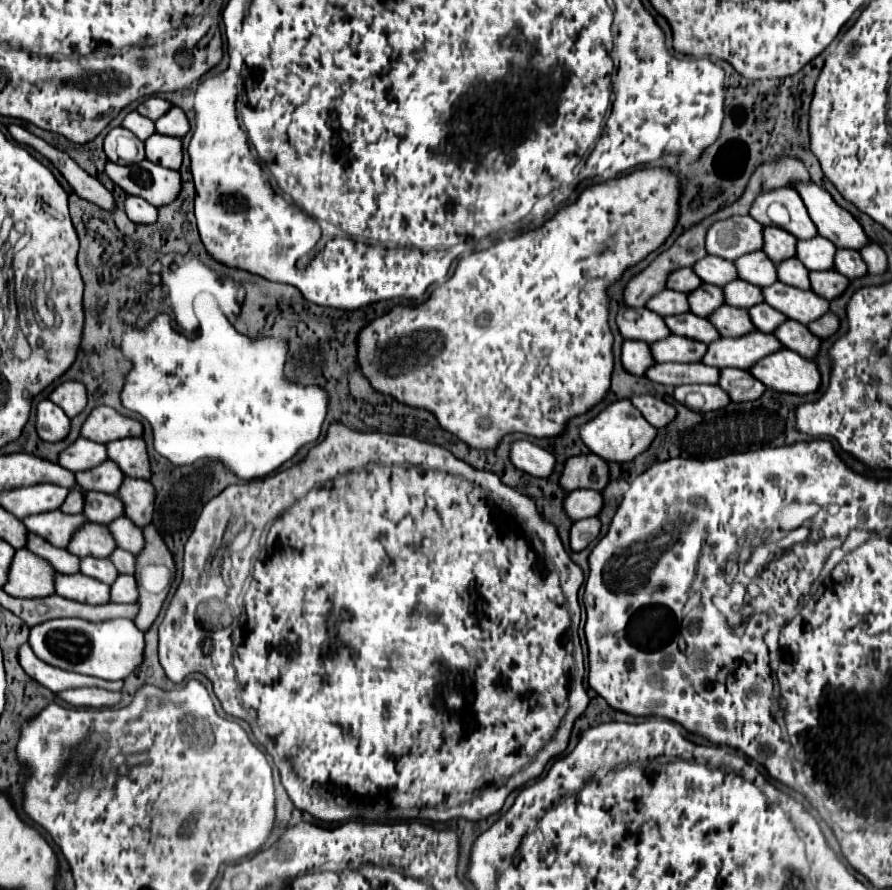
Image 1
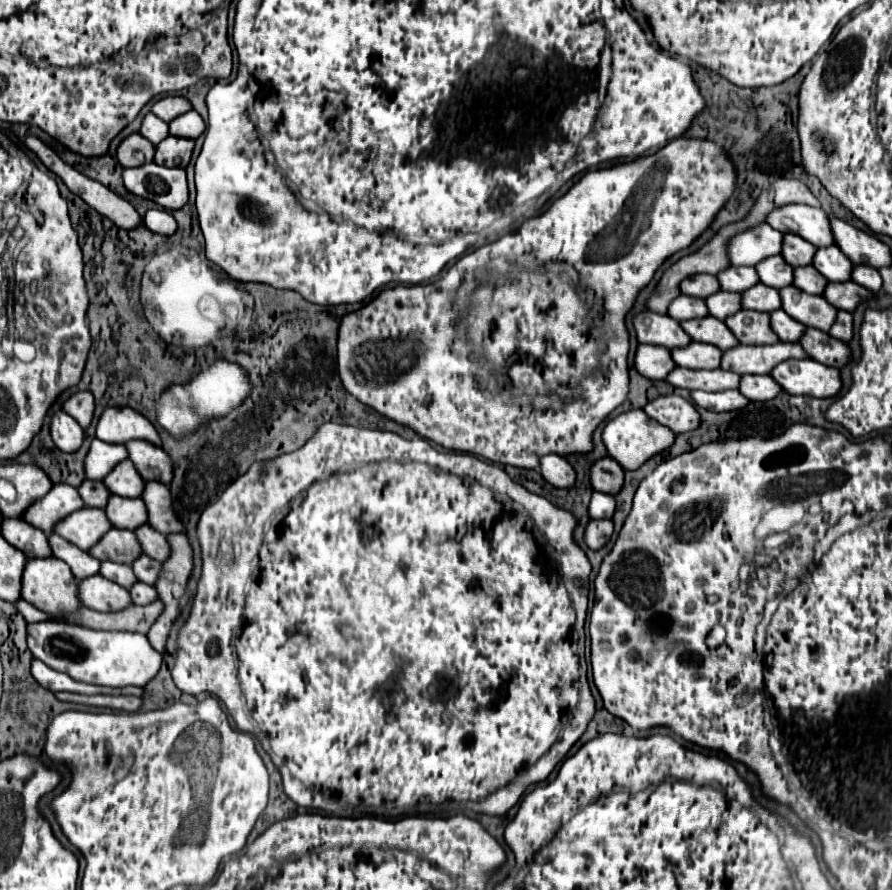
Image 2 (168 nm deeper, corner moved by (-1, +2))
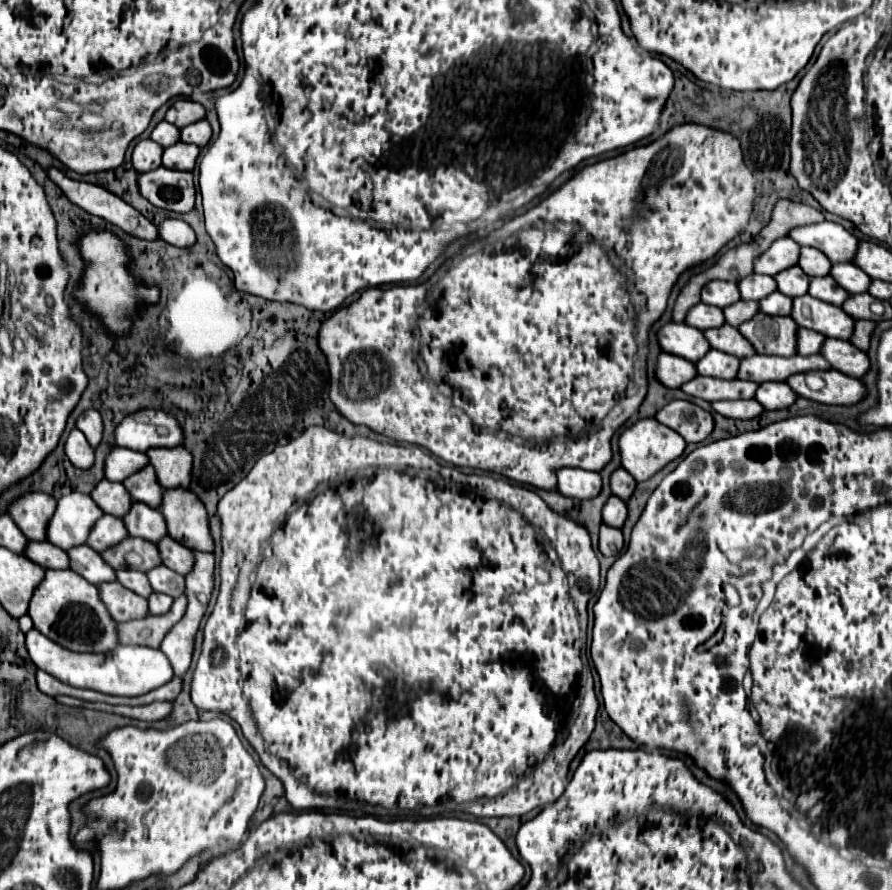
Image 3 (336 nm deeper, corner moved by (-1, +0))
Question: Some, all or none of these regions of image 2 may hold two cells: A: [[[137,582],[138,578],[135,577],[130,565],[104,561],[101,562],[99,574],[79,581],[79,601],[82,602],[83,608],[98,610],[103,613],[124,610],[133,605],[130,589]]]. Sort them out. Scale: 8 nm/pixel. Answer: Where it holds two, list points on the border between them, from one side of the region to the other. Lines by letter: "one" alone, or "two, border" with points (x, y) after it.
A: two, border (98, 574), (102, 574), (129, 590)

